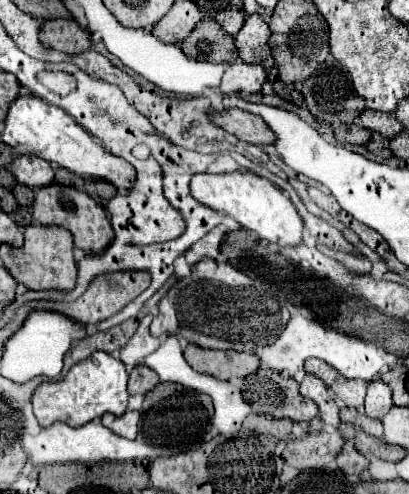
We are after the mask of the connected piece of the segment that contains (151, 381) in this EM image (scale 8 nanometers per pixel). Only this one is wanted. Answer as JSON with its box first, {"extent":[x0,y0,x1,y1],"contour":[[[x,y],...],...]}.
{"extent":[128,366,158,394],"contour":[[[136,366],[130,372],[130,382],[128,382],[128,392],[130,394],[146,394],[158,384],[156,372],[152,372],[148,366]]]}

